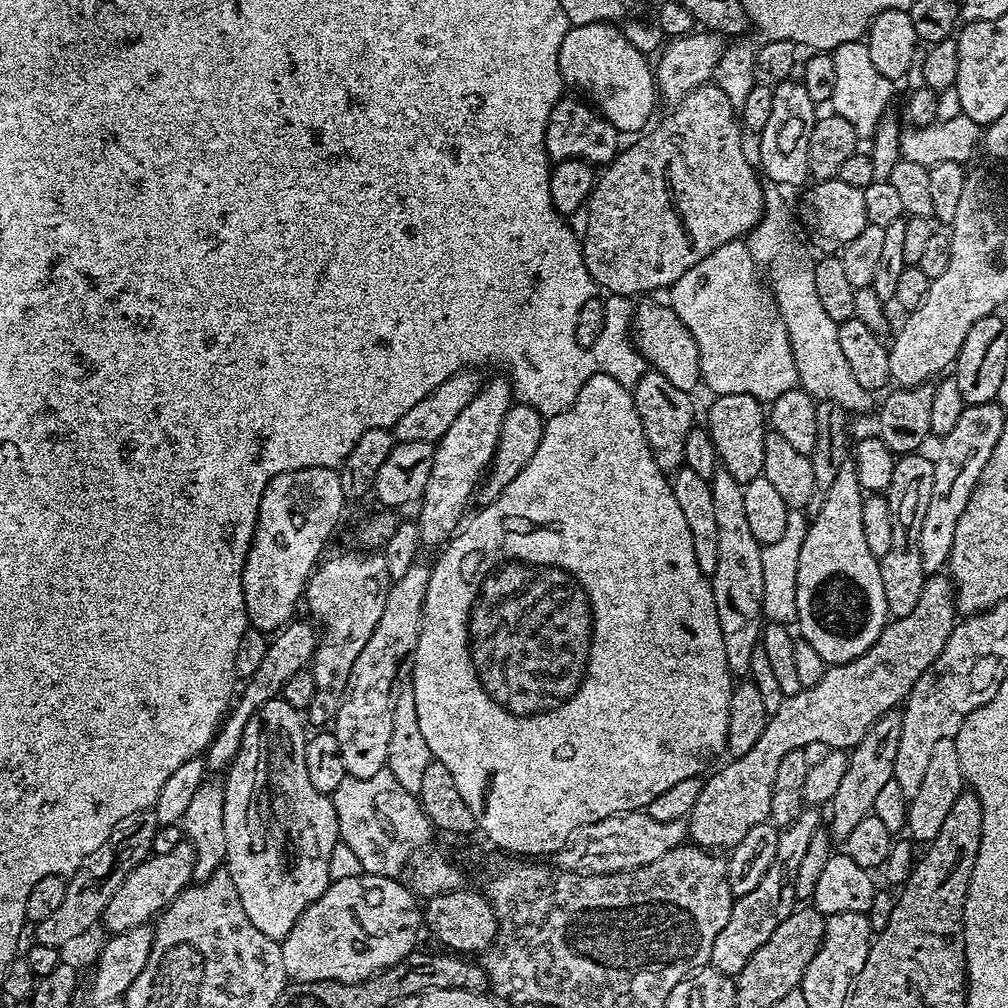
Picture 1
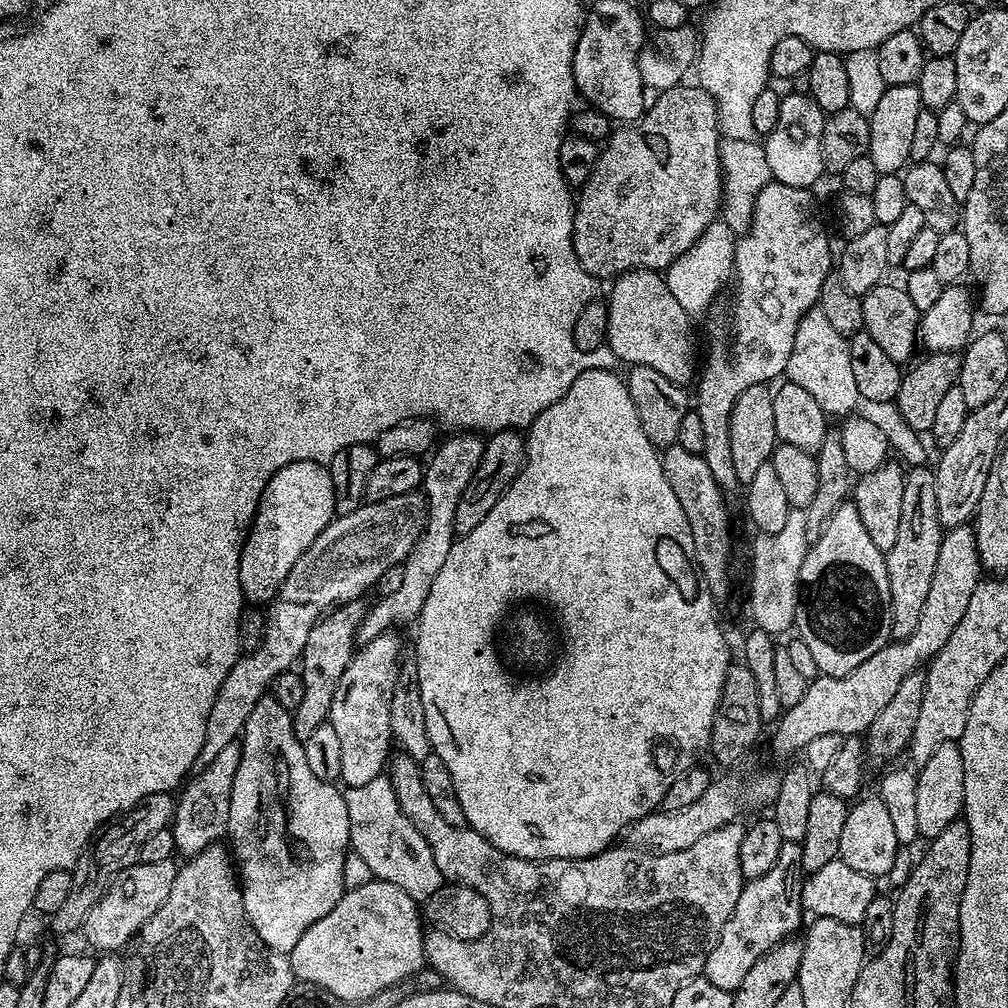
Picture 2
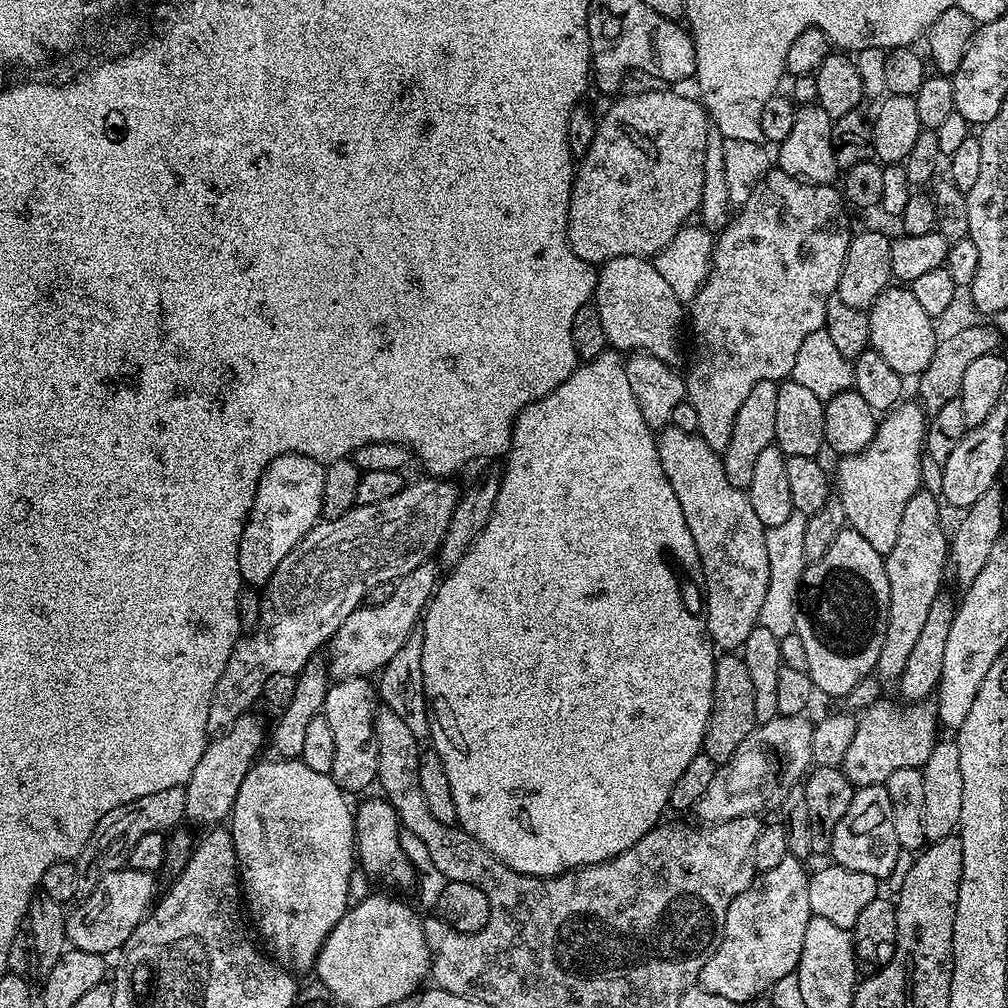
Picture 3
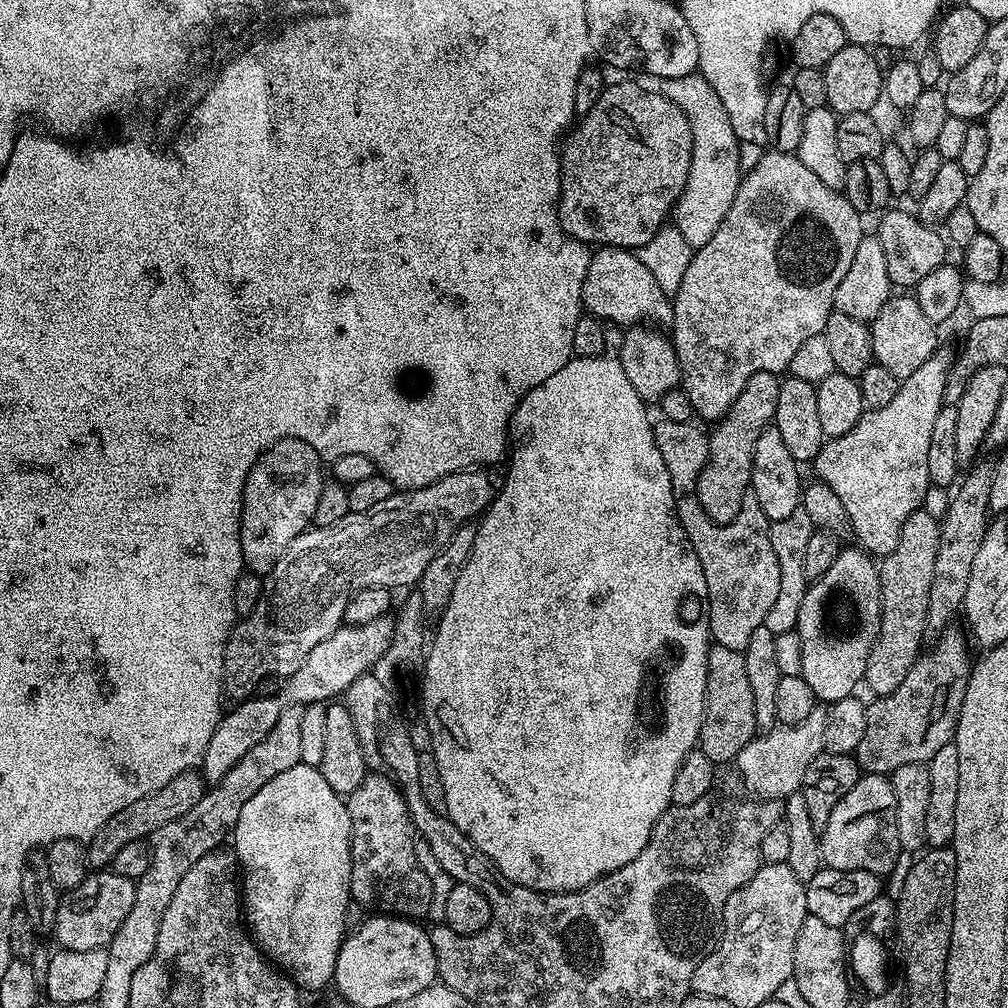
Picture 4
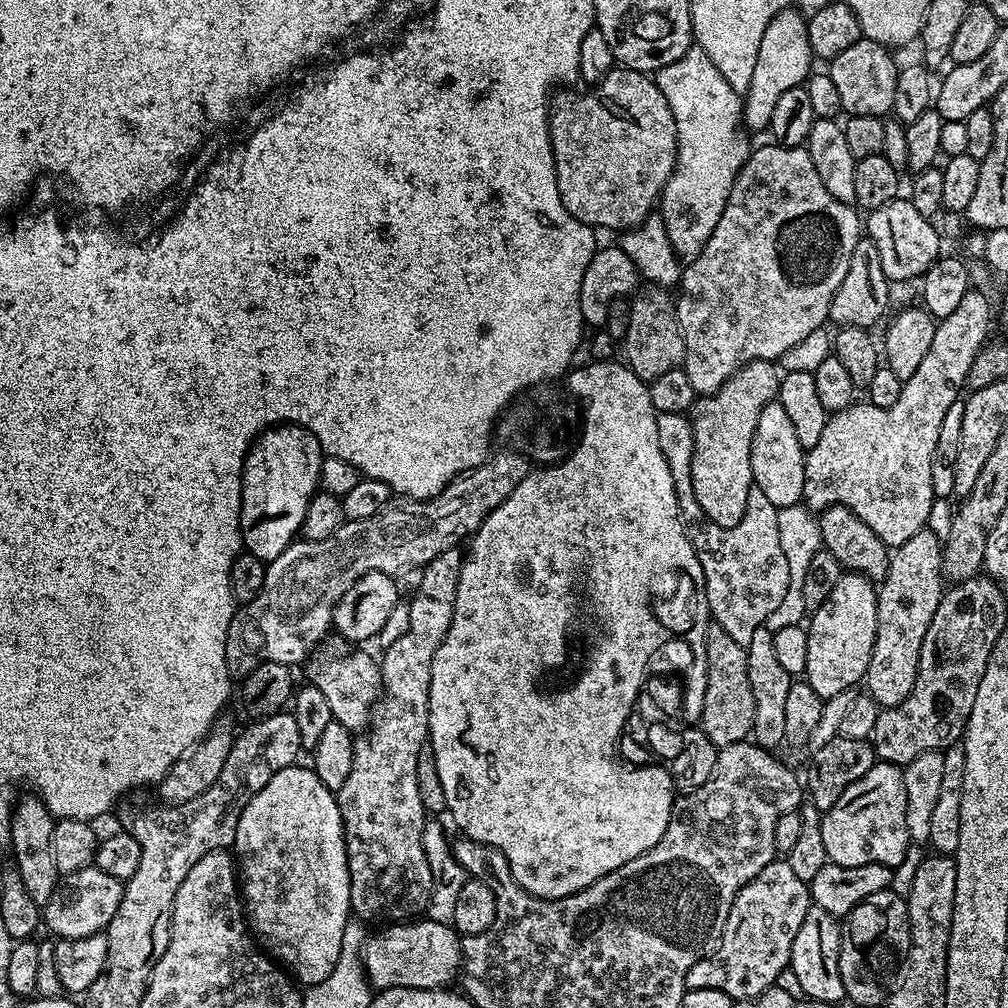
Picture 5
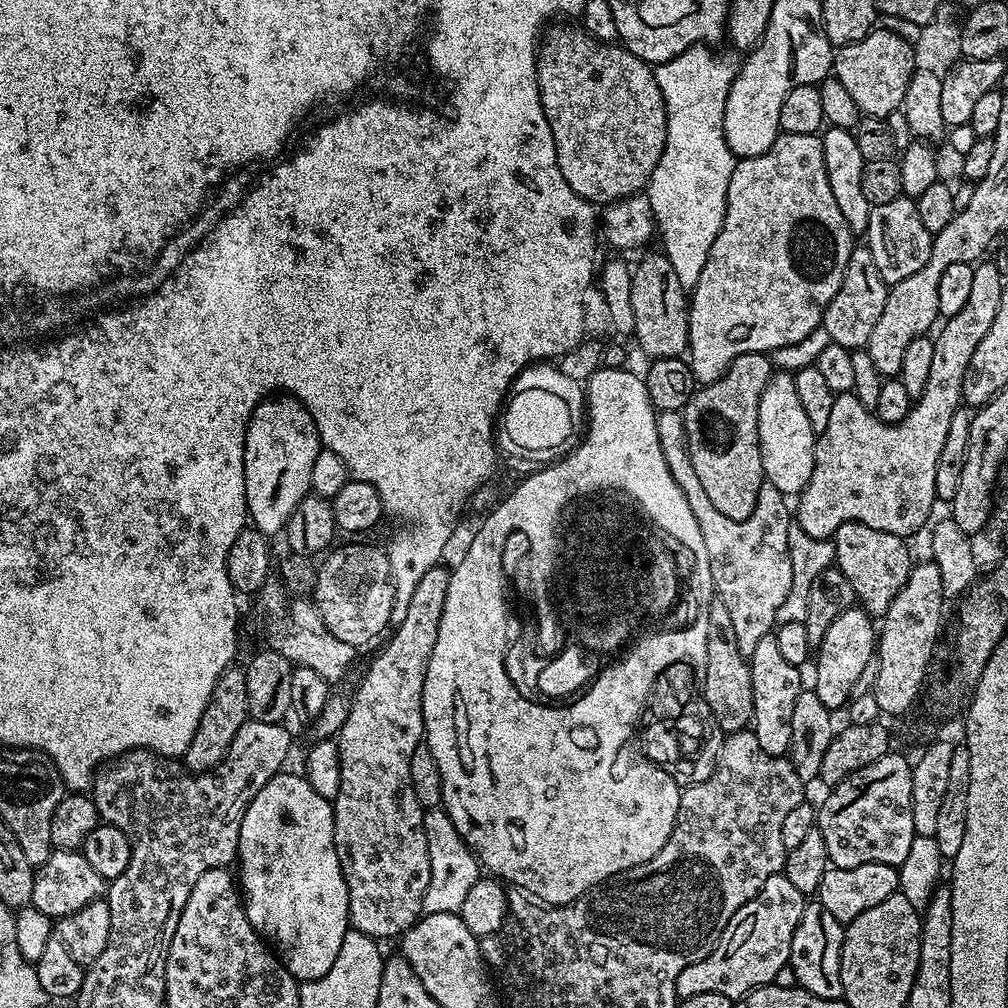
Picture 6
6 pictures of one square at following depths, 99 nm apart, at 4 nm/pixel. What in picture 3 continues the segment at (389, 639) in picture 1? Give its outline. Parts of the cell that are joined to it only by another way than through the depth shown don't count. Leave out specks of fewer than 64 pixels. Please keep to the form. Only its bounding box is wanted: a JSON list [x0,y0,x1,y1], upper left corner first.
[322,676,380,794]

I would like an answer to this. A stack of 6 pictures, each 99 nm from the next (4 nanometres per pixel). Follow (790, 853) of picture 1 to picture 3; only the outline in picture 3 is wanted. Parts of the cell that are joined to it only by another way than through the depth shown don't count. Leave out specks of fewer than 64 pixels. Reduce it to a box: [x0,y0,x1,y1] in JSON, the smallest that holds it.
[699,854,812,1006]

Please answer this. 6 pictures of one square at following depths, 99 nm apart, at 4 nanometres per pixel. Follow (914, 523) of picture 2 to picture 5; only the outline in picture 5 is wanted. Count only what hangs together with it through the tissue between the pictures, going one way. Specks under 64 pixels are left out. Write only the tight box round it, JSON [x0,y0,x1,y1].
[862,526,946,709]

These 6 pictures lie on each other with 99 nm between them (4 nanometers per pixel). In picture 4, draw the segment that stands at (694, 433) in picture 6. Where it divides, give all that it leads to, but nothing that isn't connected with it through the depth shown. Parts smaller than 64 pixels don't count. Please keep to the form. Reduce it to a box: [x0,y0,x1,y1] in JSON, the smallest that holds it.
[696,372,781,524]

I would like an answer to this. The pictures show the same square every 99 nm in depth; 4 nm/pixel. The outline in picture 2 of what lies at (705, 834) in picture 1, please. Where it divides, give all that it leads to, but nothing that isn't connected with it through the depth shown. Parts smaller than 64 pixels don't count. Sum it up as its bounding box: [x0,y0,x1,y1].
[772,524,982,756]

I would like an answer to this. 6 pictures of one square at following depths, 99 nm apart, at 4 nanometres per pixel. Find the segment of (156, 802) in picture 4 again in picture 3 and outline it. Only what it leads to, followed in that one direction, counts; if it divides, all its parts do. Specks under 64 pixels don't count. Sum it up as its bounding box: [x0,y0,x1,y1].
[74,787,186,894]

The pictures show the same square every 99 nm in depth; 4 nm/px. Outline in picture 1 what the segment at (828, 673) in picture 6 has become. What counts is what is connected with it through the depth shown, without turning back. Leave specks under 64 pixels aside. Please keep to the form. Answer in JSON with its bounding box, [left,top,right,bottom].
[796,458,890,665]

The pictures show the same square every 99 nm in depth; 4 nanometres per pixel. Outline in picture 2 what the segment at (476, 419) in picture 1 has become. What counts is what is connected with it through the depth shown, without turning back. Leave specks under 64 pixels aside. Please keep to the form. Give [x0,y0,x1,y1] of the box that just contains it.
[357,431,484,643]

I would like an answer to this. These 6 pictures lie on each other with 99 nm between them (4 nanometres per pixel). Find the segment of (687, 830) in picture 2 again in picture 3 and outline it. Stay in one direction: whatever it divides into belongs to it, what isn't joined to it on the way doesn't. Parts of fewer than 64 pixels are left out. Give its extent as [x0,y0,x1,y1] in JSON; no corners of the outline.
[694,714,813,825]

